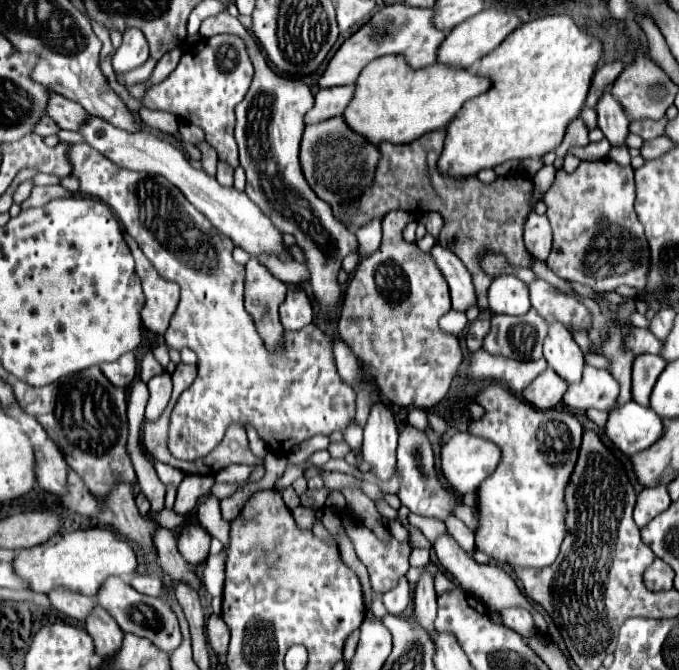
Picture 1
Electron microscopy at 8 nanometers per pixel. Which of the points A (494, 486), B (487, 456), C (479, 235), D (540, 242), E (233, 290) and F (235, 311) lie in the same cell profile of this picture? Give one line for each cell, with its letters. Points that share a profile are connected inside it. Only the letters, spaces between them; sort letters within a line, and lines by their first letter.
A
B
C
D
E F

